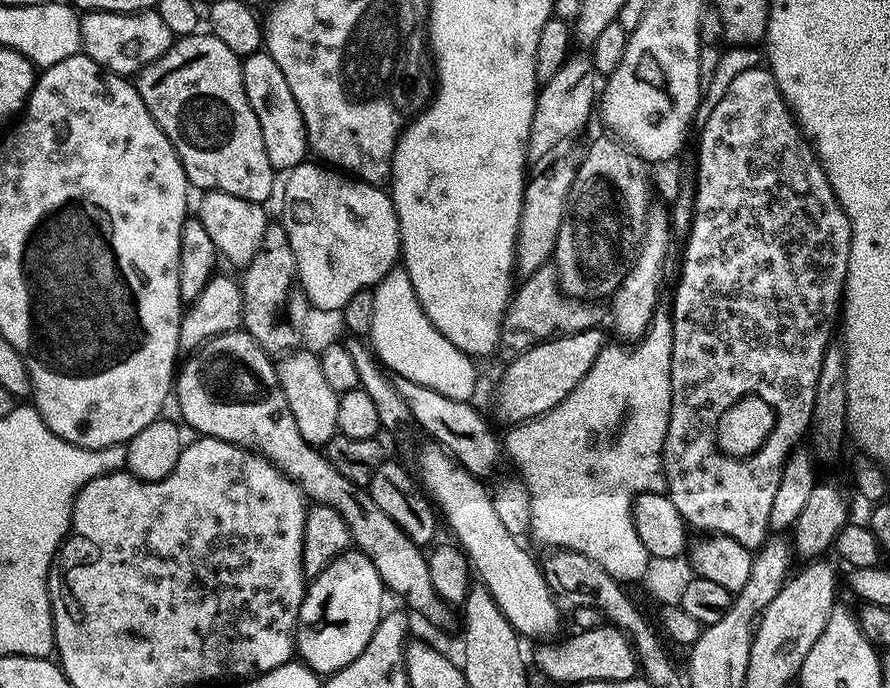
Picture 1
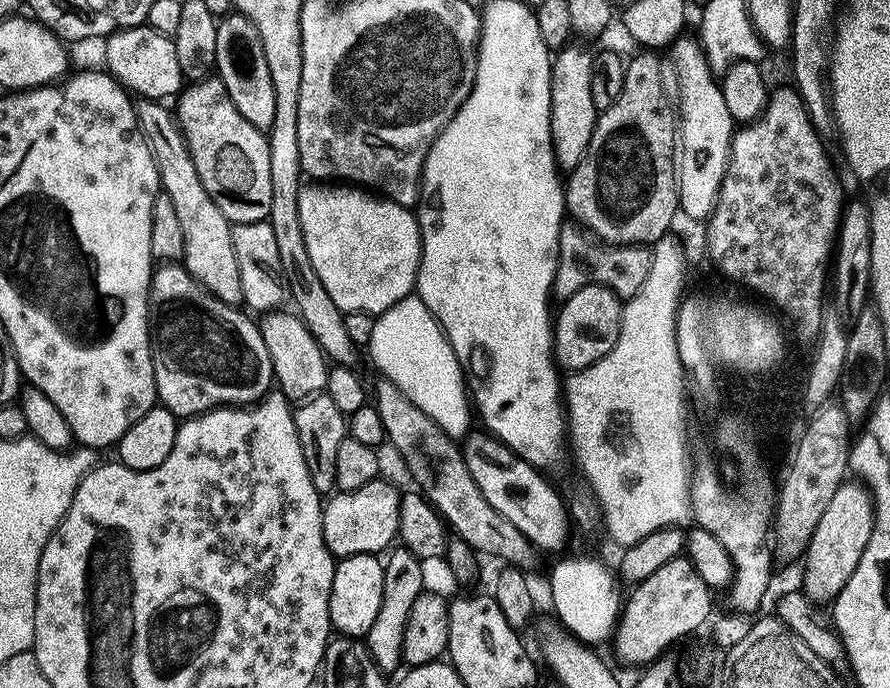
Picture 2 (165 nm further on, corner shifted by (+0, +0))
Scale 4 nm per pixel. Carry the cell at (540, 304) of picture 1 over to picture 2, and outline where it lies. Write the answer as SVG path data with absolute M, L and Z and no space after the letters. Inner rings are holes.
M575 222L565 223L560 229L560 261L556 274L554 296L563 302L574 298L591 284L609 288L614 295L627 302L632 300L646 286L646 278L650 275L653 253L643 248L610 248L599 243L595 236L584 231Z

